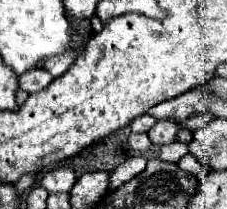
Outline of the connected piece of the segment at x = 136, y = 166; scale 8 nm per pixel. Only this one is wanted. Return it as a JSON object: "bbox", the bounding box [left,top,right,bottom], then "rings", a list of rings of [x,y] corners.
{"bbox":[110,156,146,192],"rings":[[[132,156],[132,158],[128,158],[126,162],[122,162],[114,172],[112,172],[112,176],[110,176],[110,192],[114,190],[114,188],[118,188],[120,184],[124,184],[126,180],[130,180],[130,178],[134,178],[138,172],[142,172],[146,168],[146,158],[144,156]]]}

